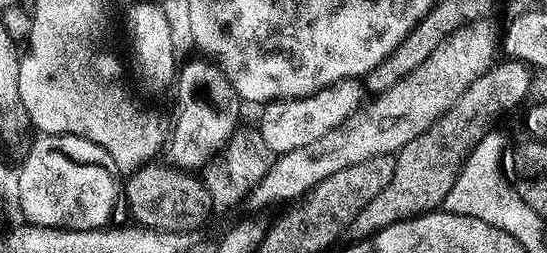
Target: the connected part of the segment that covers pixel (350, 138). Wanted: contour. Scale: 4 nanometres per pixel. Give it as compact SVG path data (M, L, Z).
M484 27L460 29L453 37L440 45L422 67L416 69L385 93L375 94L353 117L347 117L337 129L326 131L322 139L298 147L298 151L286 151L273 160L270 171L262 175L260 182L250 191L246 205L252 209L268 209L271 205L283 206L295 202L310 192L326 175L335 175L354 163L366 163L366 159L395 155L418 135L422 135L435 123L482 75L494 64L492 55L496 45Z

